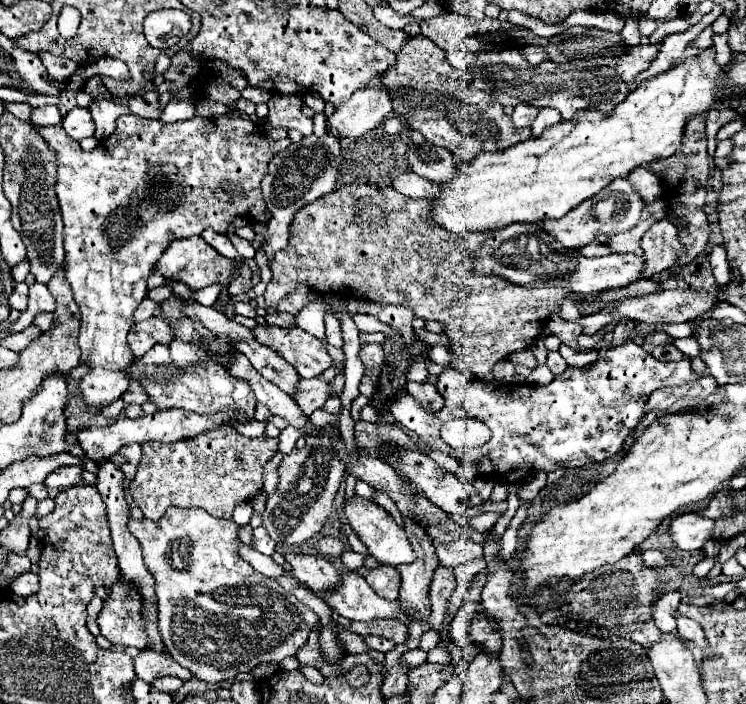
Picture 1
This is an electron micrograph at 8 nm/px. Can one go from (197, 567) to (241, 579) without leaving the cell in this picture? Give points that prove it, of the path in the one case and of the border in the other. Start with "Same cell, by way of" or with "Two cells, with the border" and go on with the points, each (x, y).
Same cell, by way of (219, 576)

